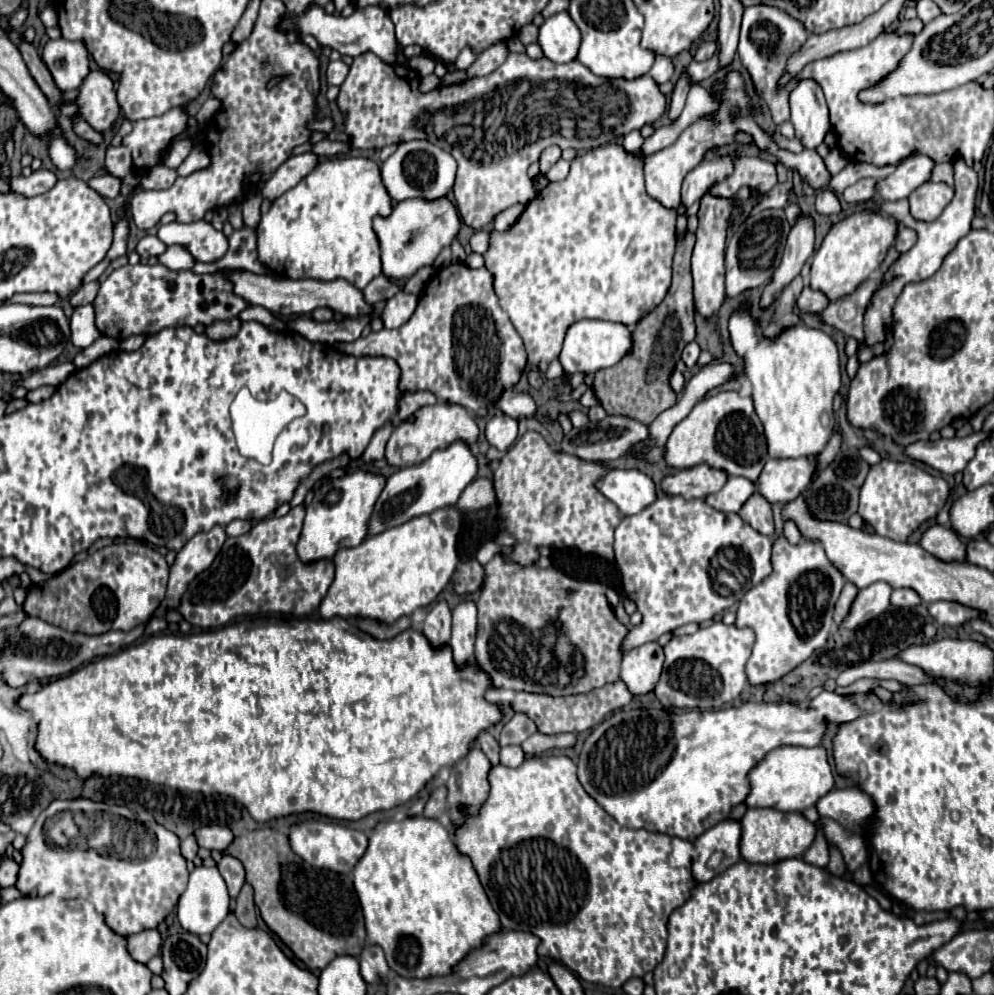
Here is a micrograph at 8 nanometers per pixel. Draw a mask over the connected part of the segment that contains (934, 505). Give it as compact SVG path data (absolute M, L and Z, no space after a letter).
M879 461L871 467L863 487L861 487L861 503L859 515L869 523L877 535L889 537L893 541L907 541L907 537L923 525L927 519L935 517L945 499L949 495L949 485L943 477L929 475L927 471L919 469L917 465L905 461Z

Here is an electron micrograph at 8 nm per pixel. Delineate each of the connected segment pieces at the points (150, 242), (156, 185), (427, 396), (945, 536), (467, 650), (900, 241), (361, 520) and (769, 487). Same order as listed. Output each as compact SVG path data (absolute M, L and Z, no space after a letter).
M147 235L147 237L143 237L141 241L139 241L139 245L137 245L137 253L141 255L141 259L143 261L147 261L149 257L157 257L157 255L161 255L161 253L165 253L165 249L167 249L167 245L165 243L161 243L155 235Z
M157 165L145 177L141 177L141 187L143 189L169 189L177 177L179 177L177 169Z
M417 391L417 393L411 393L411 415L423 407L423 405L433 405L437 401L437 397L429 391Z
M939 523L923 531L919 545L927 549L929 553L933 553L935 557L941 557L943 561L955 561L955 559L963 561L965 559L965 543L961 541L961 537L953 529L943 527Z
M463 599L453 609L453 633L451 633L451 649L455 663L465 663L473 657L475 645L475 631L477 631L477 605L471 599Z
M901 227L899 235L895 239L895 249L899 253L905 253L905 251L909 251L915 245L915 241L917 241L917 233L913 229L909 229L909 227Z
M357 471L357 475L345 475L325 485L325 491L315 491L313 501L307 507L303 531L297 543L297 553L303 563L315 563L321 559L333 559L343 547L357 547L369 535L369 519L373 507L385 489L387 477L371 471Z
M769 459L757 479L759 493L769 503L789 503L809 485L817 469L817 459Z

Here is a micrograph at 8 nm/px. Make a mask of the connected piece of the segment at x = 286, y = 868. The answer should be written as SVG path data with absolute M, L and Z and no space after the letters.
M259 829L249 835L239 835L231 841L231 845L223 851L223 855L231 855L239 859L247 871L247 883L255 891L255 905L259 907L259 913L265 921L265 925L293 951L293 955L303 961L311 969L323 969L331 959L337 955L353 955L357 957L363 949L363 941L367 939L365 925L363 925L363 913L357 899L357 893L353 889L351 875L339 875L333 871L321 871L305 863L299 855L295 855L289 847L287 835L279 831L267 831Z

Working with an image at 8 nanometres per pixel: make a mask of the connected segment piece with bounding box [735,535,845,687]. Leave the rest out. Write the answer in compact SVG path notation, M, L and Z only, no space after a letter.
M785 535L777 537L771 563L773 573L743 595L735 621L737 627L753 627L755 631L755 647L745 671L749 683L757 687L781 679L827 643L833 607L845 585L845 577L829 563L825 549L815 539L791 545Z

